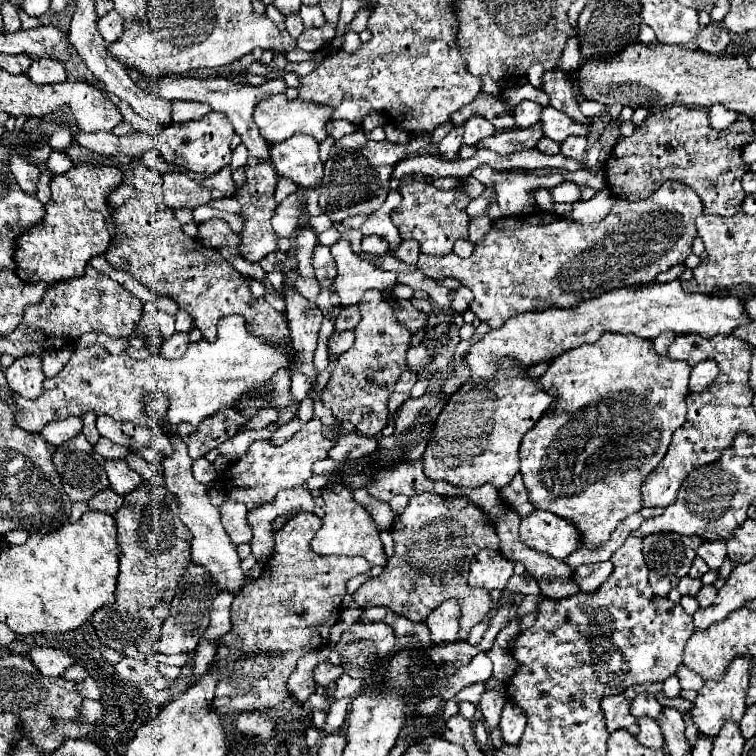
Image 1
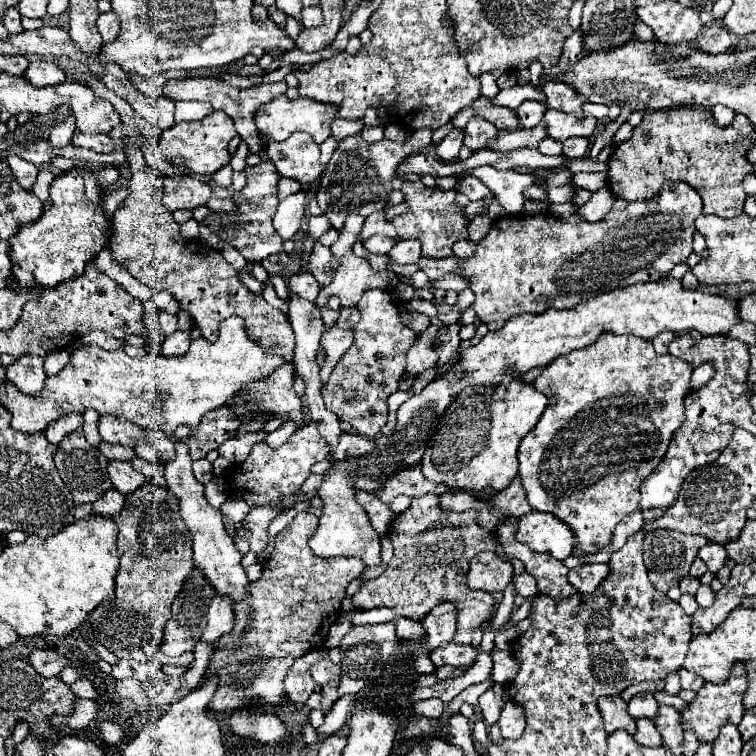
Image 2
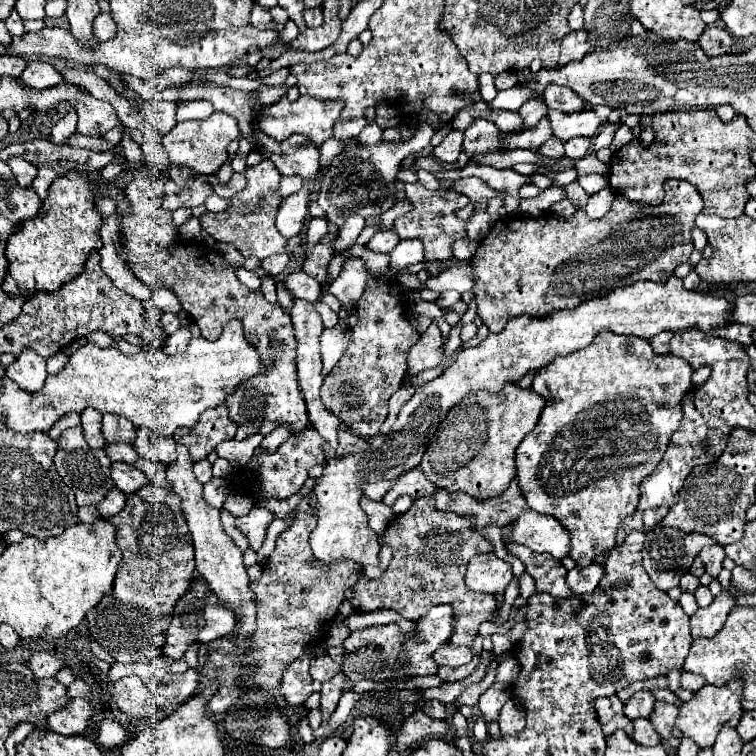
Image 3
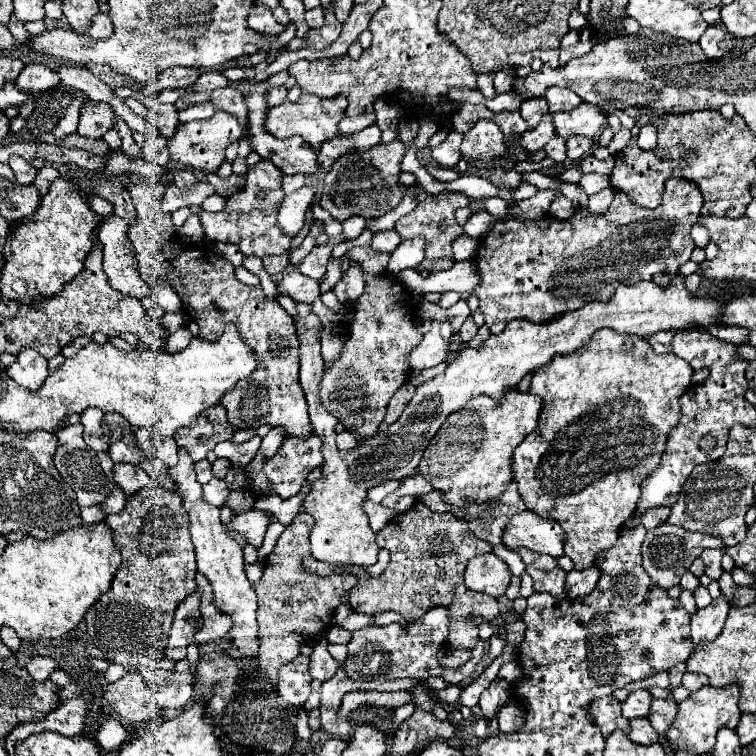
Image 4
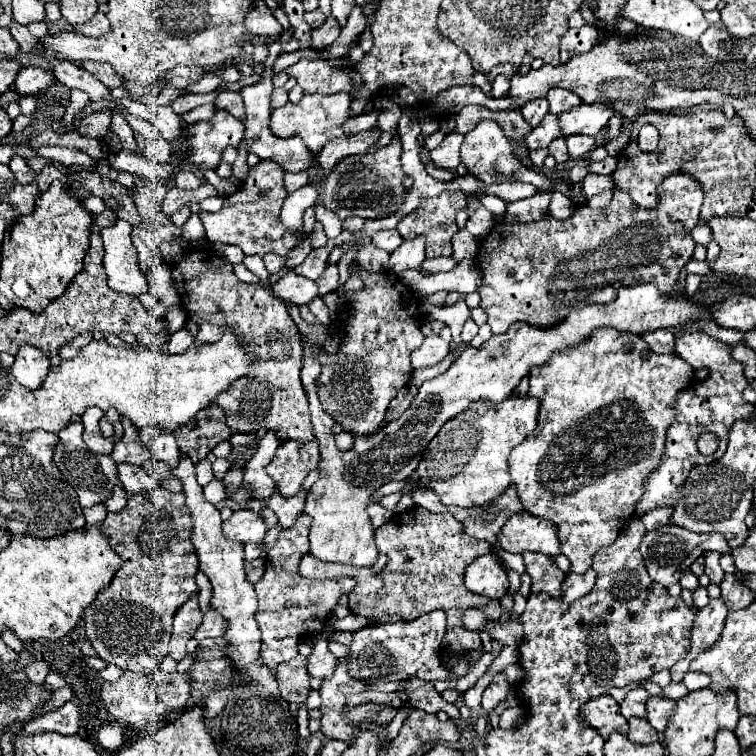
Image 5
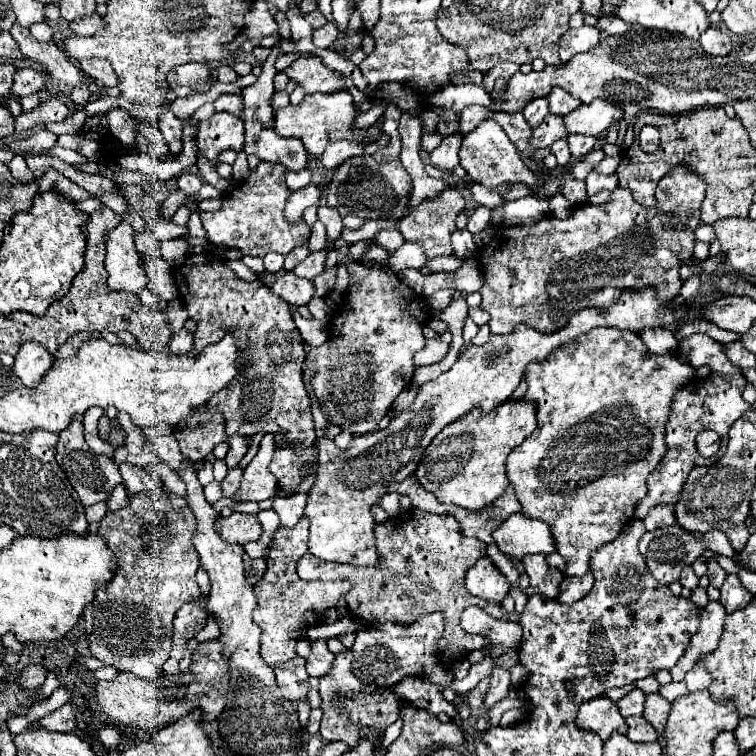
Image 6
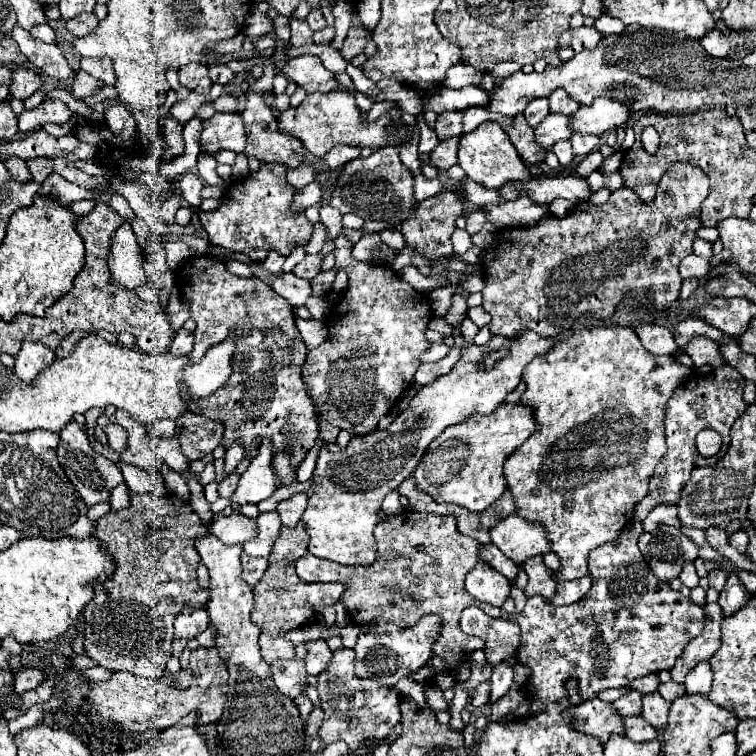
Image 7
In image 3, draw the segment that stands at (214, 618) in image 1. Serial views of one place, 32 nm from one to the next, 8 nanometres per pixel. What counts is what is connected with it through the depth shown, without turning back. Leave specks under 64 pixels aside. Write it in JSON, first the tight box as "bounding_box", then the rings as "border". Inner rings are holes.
{"bounding_box":[198,594,236,644],"border":[[[214,594],[208,596],[204,618],[206,618],[206,626],[198,634],[198,642],[206,642],[206,644],[214,642],[214,640],[218,640],[222,636],[228,636],[236,626],[234,612],[230,608],[222,606]]]}

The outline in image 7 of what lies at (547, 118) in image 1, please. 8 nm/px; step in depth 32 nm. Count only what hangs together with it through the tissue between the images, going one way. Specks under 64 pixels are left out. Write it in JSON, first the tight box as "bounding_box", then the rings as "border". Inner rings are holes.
{"bounding_box":[570,98,630,136],"border":[[[596,98],[590,106],[580,106],[576,114],[570,116],[572,132],[602,136],[604,132],[618,128],[628,120],[630,112],[626,104],[610,98]]]}

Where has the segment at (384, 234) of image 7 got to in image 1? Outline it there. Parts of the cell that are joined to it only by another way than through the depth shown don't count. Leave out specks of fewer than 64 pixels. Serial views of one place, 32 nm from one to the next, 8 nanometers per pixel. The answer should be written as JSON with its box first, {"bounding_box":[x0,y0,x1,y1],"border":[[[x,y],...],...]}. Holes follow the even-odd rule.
{"bounding_box":[362,236,388,254],"border":[[[364,236],[362,238],[362,252],[384,254],[384,252],[388,252],[388,242],[380,236]]]}

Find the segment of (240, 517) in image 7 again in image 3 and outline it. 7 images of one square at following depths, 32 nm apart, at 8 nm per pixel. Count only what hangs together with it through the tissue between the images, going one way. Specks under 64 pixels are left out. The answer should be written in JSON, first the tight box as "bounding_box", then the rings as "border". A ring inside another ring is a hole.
{"bounding_box":[236,506,276,552],"border":[[[254,506],[246,516],[242,516],[242,518],[236,520],[236,528],[246,534],[252,550],[258,552],[262,548],[262,544],[266,540],[266,528],[274,520],[274,516],[276,514],[272,510]]]}

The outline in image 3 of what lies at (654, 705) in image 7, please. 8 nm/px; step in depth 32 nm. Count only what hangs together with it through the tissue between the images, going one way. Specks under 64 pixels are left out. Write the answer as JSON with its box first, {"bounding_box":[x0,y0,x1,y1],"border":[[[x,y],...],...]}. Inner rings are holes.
{"bounding_box":[650,702,680,752],"border":[[[656,702],[654,706],[654,716],[650,718],[650,722],[654,724],[656,732],[662,736],[662,740],[674,750],[678,752],[680,746],[680,738],[674,736],[674,720],[678,716],[678,708],[674,708],[672,704],[664,704],[664,702]]]}

